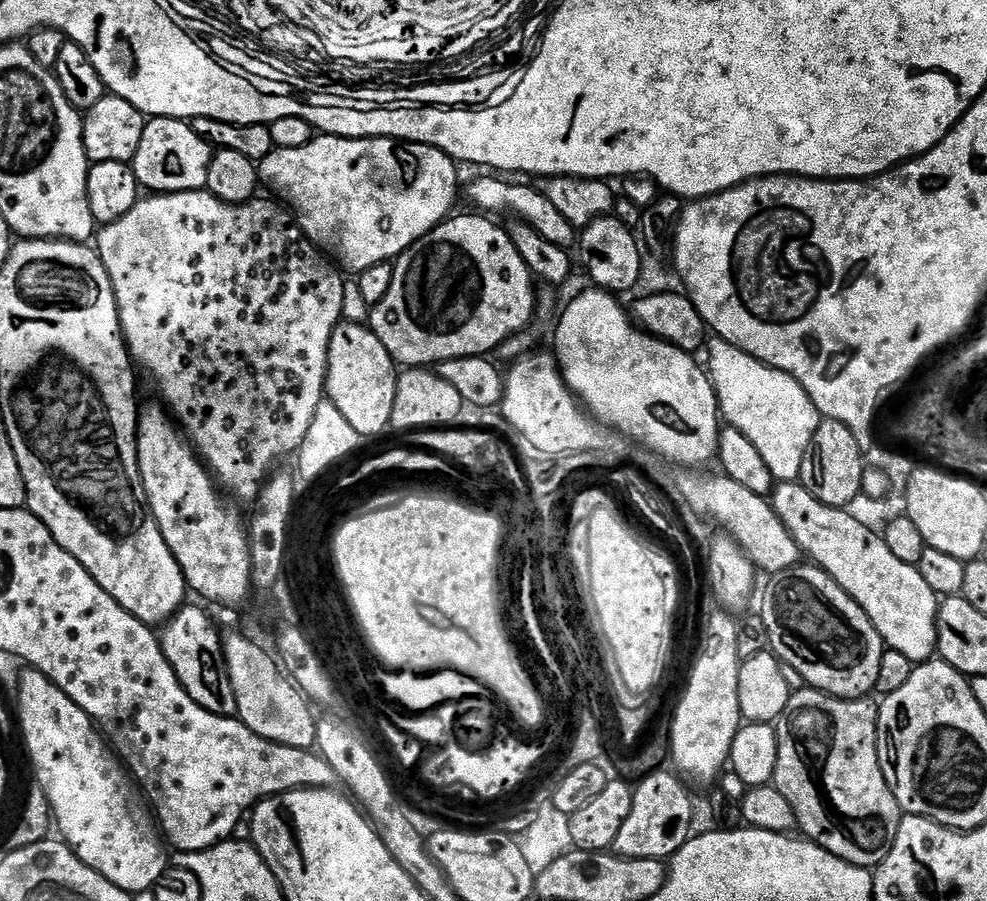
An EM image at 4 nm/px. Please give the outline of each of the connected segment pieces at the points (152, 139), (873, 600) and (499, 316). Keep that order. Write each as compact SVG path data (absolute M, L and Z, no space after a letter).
M153 116L142 130L142 143L130 167L141 189L152 194L166 192L202 192L208 187L210 162L214 155L211 144L194 134L187 120Z
M799 482L777 483L770 503L801 553L807 559L809 556L815 567L830 574L862 606L891 651L906 654L913 662L927 662L937 655L938 598L926 586L926 578L922 578L917 565L901 562L886 546L883 535L866 530L845 509L818 502Z
M453 215L435 228L430 234L423 236L417 244L407 248L395 261L394 282L390 282L390 291L386 293L386 298L382 298L382 302L378 302L371 309L372 321L370 321L370 327L373 334L377 335L379 341L386 346L386 350L392 355L397 365L423 368L425 366L435 366L447 360L466 358L467 356L488 356L489 354L495 353L500 345L506 343L509 338L520 335L521 332L529 327L528 323L532 320L532 312L534 316L538 308L537 293L535 291L532 293L534 277L528 271L526 262L522 262L518 250L514 250L514 242L508 236L507 231L503 227L495 228L488 221L491 219L487 215L475 215Z

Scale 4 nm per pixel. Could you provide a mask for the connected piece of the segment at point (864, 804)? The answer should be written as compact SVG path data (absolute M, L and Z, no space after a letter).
M806 686L801 692L794 692L792 694L792 697L786 702L786 710L774 724L776 729L776 745L778 746L774 786L780 791L782 798L786 798L786 802L790 802L795 823L798 825L798 828L804 831L801 833L811 840L813 844L818 845L819 848L826 849L830 854L837 856L837 858L844 859L845 862L852 864L854 867L869 870L875 869L877 864L884 861L886 854L890 854L902 819L898 802L894 798L894 794L882 774L882 766L878 762L878 746L876 745L876 713L878 708L875 703L871 704L872 702L868 698L863 700L843 700L837 696L820 692L816 688Z

